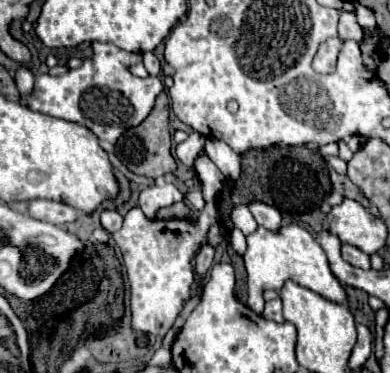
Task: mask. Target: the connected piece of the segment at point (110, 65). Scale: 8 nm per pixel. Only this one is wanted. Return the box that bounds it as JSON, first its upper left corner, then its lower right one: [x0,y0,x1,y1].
[20,43,164,143]

